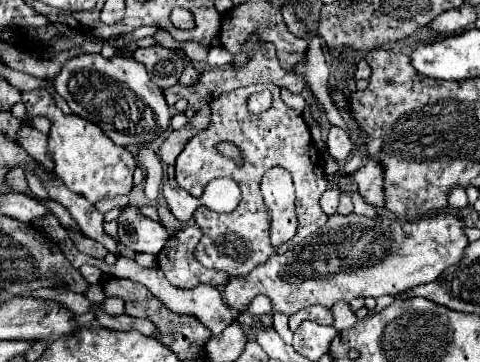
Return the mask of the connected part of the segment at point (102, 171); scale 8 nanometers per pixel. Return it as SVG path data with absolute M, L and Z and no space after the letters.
M35 89L22 94L22 101L27 106L29 118L33 116L47 116L53 126L49 132L49 154L55 160L55 172L63 180L63 184L87 198L89 202L97 202L103 198L115 198L121 194L129 194L133 190L133 170L135 170L135 158L127 148L119 148L117 144L111 144L107 136L103 136L103 130L75 114L65 116L51 94L45 89Z

